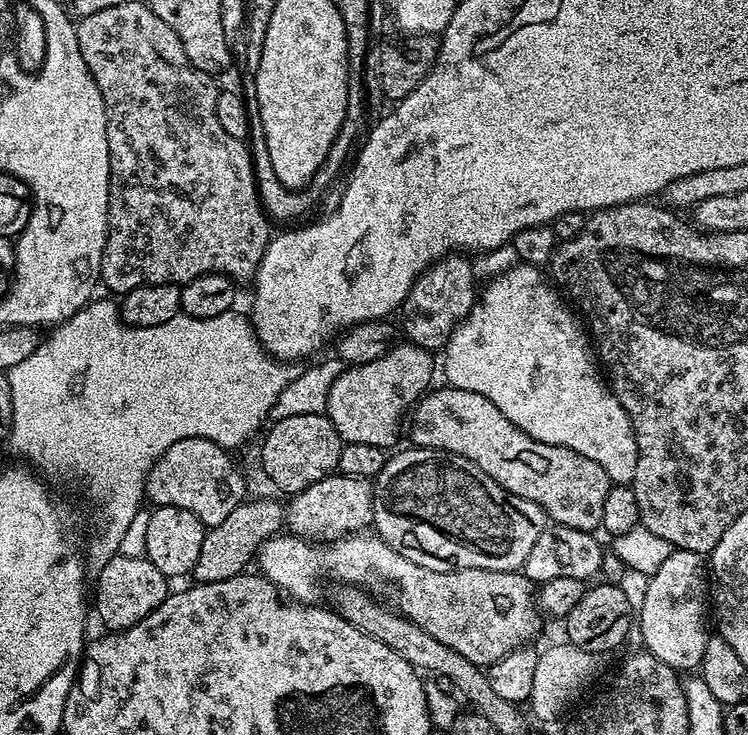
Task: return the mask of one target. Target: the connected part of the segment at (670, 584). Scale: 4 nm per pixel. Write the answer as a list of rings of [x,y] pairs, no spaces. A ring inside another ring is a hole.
[[[673,550],[670,558],[649,576],[646,598],[638,602],[638,632],[639,628],[643,647],[654,658],[677,670],[699,669],[710,635],[710,580],[701,553]]]

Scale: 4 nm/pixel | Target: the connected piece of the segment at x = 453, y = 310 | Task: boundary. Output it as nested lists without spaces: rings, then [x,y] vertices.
[[[449,254],[427,268],[414,282],[402,305],[402,332],[411,343],[429,350],[443,349],[453,328],[468,317],[478,299],[478,282],[471,273],[471,264],[467,255]]]

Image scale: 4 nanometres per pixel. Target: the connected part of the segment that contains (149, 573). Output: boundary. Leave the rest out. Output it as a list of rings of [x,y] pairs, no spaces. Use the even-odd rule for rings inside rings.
[[[117,554],[111,560],[106,561],[99,569],[100,577],[96,580],[96,608],[94,604],[94,612],[100,615],[101,622],[105,624],[105,629],[108,630],[123,630],[134,626],[139,620],[146,618],[146,614],[150,614],[170,595],[169,577],[163,576],[143,555],[124,555]]]

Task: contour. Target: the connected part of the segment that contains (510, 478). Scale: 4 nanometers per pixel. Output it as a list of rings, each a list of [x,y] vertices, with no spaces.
[[[451,386],[443,387],[433,387],[425,392],[411,409],[411,443],[415,447],[441,448],[443,452],[464,456],[470,462],[474,462],[478,470],[490,474],[490,478],[494,478],[498,486],[505,488],[509,496],[521,496],[538,505],[553,525],[591,533],[595,533],[601,527],[607,492],[611,490],[613,482],[606,474],[606,470],[598,466],[598,462],[569,448],[530,438],[530,434],[518,430],[518,426],[514,426],[514,422],[510,422],[510,418],[506,418],[506,414],[502,414],[498,406],[490,402],[490,398],[482,398],[482,394],[474,394],[470,390]]]

